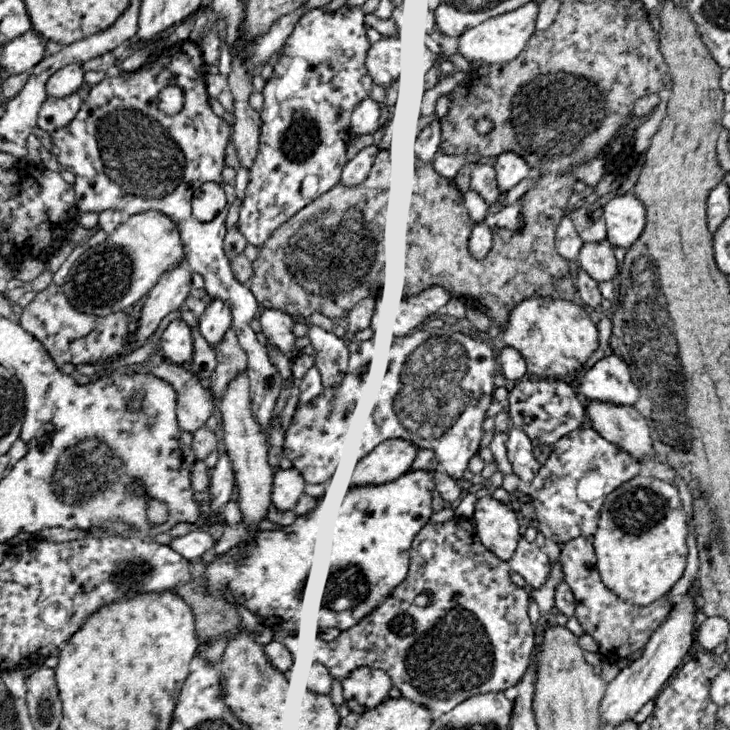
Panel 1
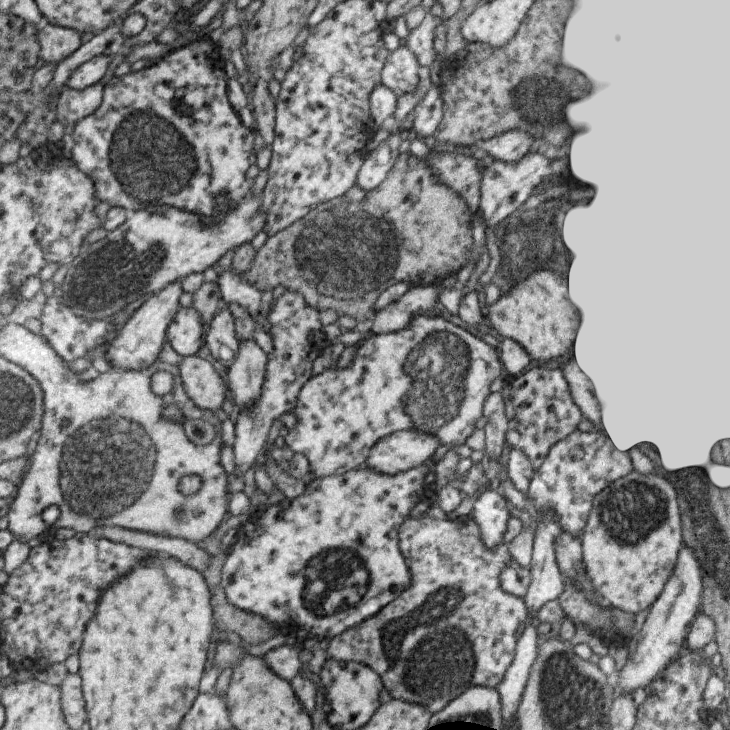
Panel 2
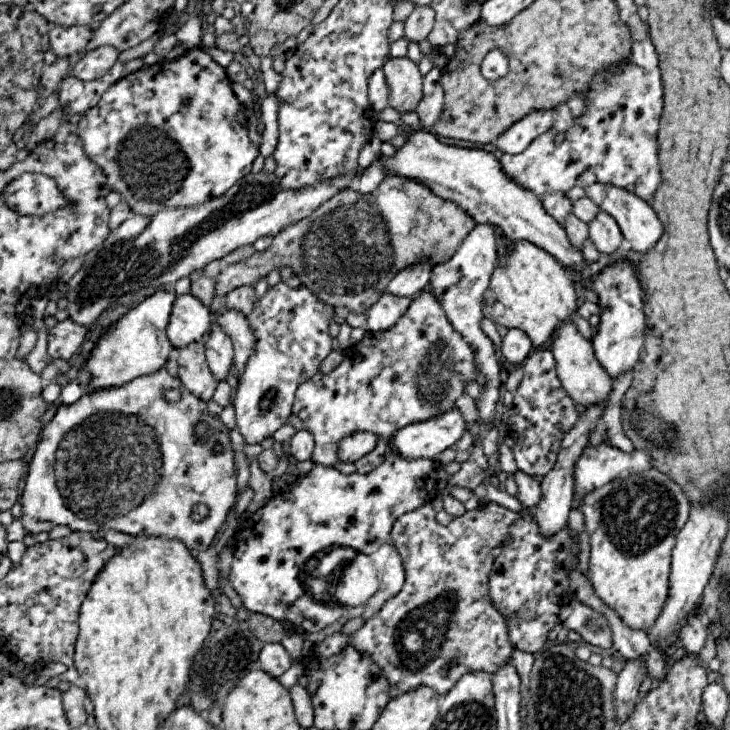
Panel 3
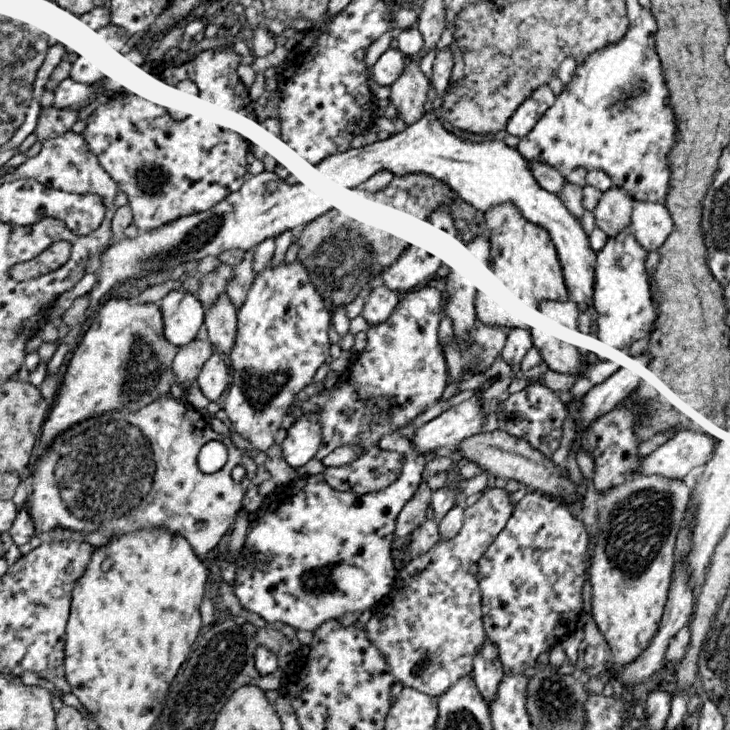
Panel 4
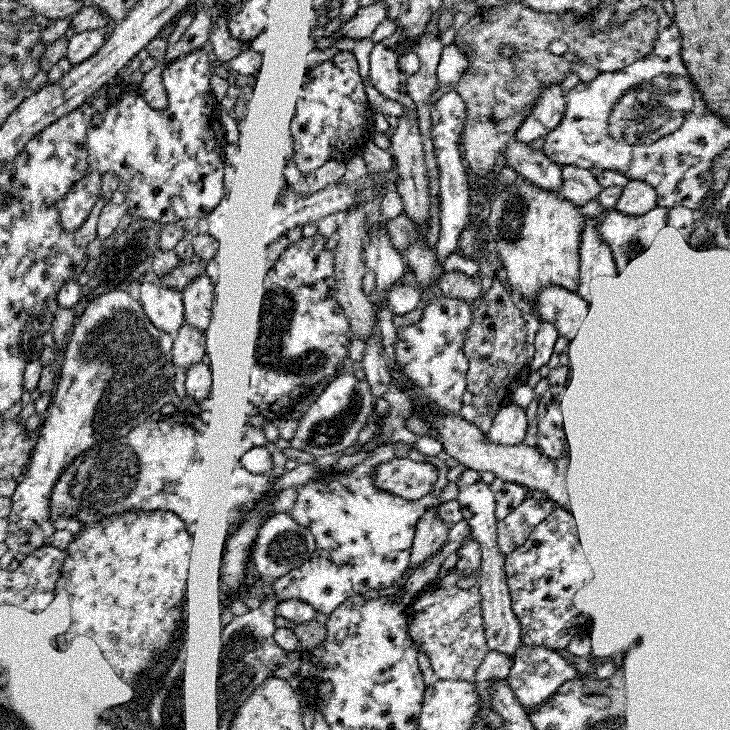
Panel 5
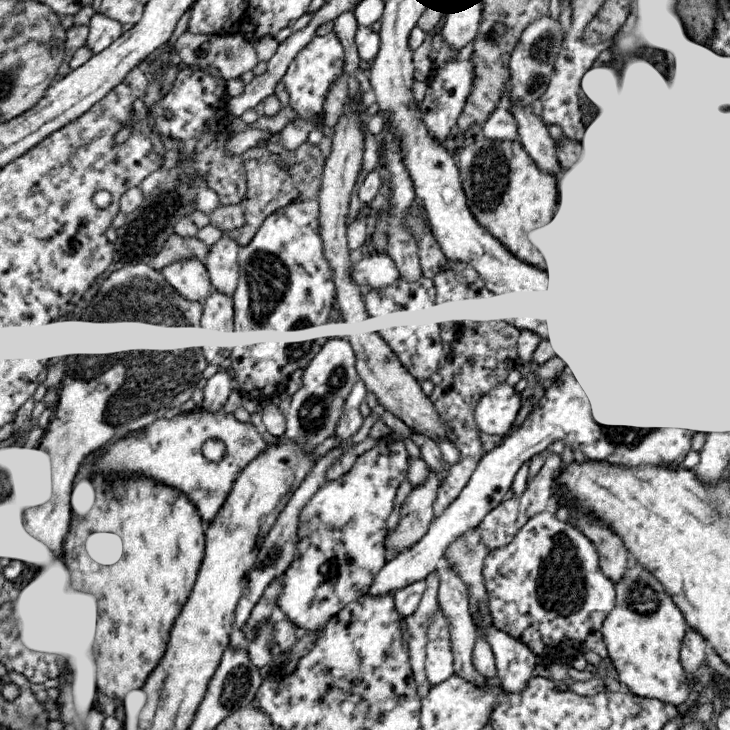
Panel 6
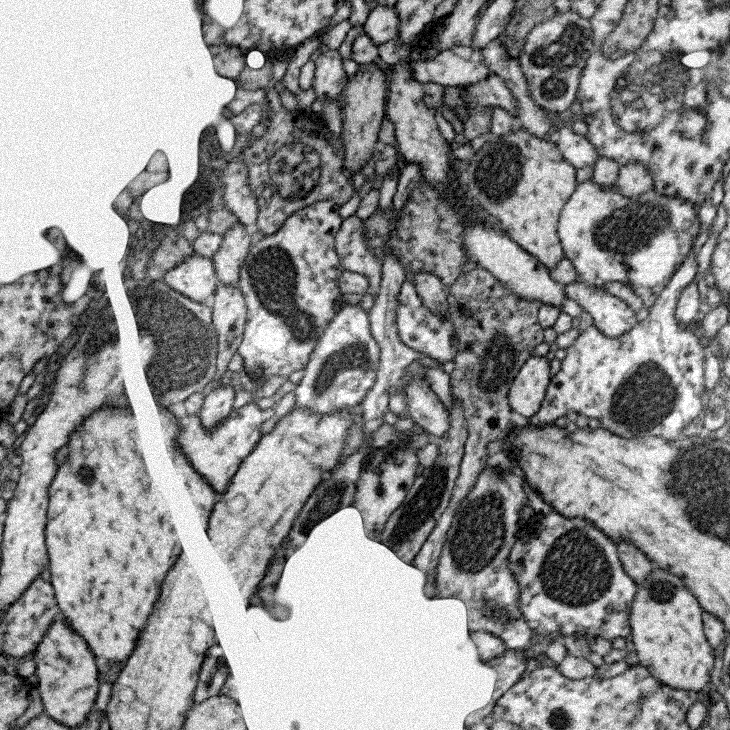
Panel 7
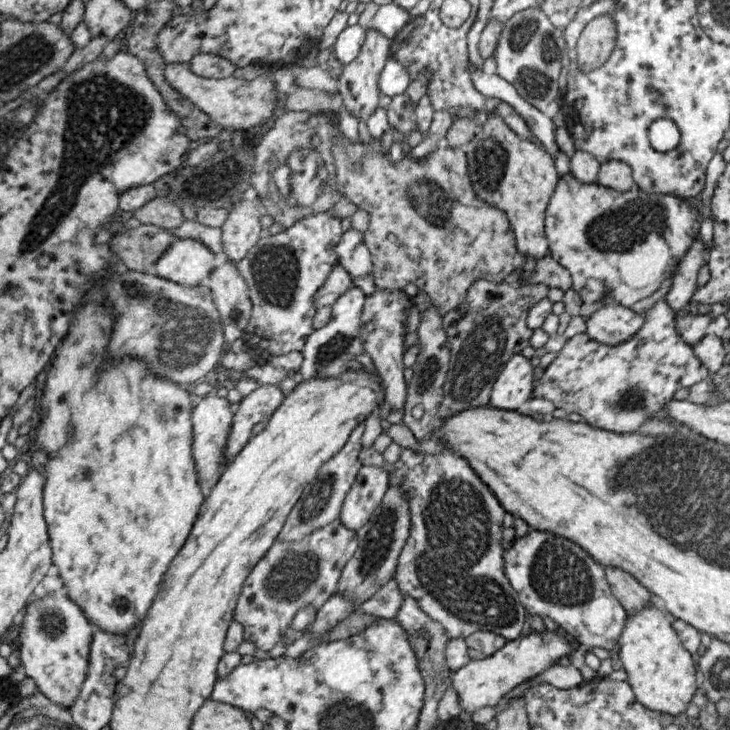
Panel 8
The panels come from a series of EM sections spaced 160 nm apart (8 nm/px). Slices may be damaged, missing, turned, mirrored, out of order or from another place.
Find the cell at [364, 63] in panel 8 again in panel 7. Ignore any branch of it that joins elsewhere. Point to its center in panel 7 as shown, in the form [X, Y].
[364, 97]

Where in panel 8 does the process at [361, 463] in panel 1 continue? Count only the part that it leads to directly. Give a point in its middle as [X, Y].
[513, 388]

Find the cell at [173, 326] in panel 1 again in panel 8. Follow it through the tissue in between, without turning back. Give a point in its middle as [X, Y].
[189, 263]

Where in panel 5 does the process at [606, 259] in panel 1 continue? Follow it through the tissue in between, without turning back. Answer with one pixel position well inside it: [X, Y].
[638, 199]

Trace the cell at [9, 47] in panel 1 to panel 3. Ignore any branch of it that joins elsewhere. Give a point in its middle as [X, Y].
[63, 41]

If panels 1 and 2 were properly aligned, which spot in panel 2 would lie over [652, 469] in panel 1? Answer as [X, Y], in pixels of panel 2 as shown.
[643, 469]

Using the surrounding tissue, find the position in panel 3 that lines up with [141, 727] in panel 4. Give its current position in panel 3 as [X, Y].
[148, 715]

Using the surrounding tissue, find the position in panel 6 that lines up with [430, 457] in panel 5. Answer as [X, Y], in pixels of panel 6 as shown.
[403, 442]

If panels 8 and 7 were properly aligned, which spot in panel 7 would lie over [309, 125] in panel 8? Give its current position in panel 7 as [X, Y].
[308, 123]

